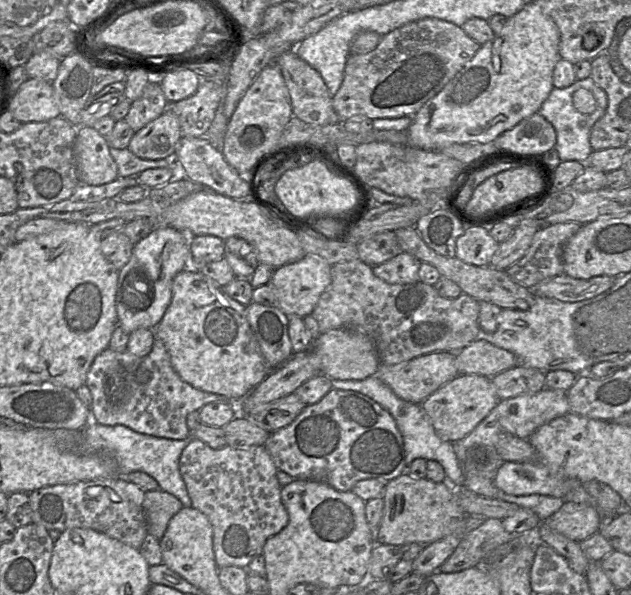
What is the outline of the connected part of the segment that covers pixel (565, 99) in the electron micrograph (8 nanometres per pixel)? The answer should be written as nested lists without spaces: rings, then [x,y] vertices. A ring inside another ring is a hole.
[[[591,77],[576,80],[566,88],[553,88],[548,98],[541,105],[538,113],[549,121],[556,131],[555,149],[559,158],[564,161],[584,162],[591,155],[593,149],[589,142],[589,136],[594,124],[605,114],[608,104],[606,92],[599,87]],[[579,89],[589,90],[596,101],[596,109],[591,114],[580,113],[573,105],[573,94]]]

